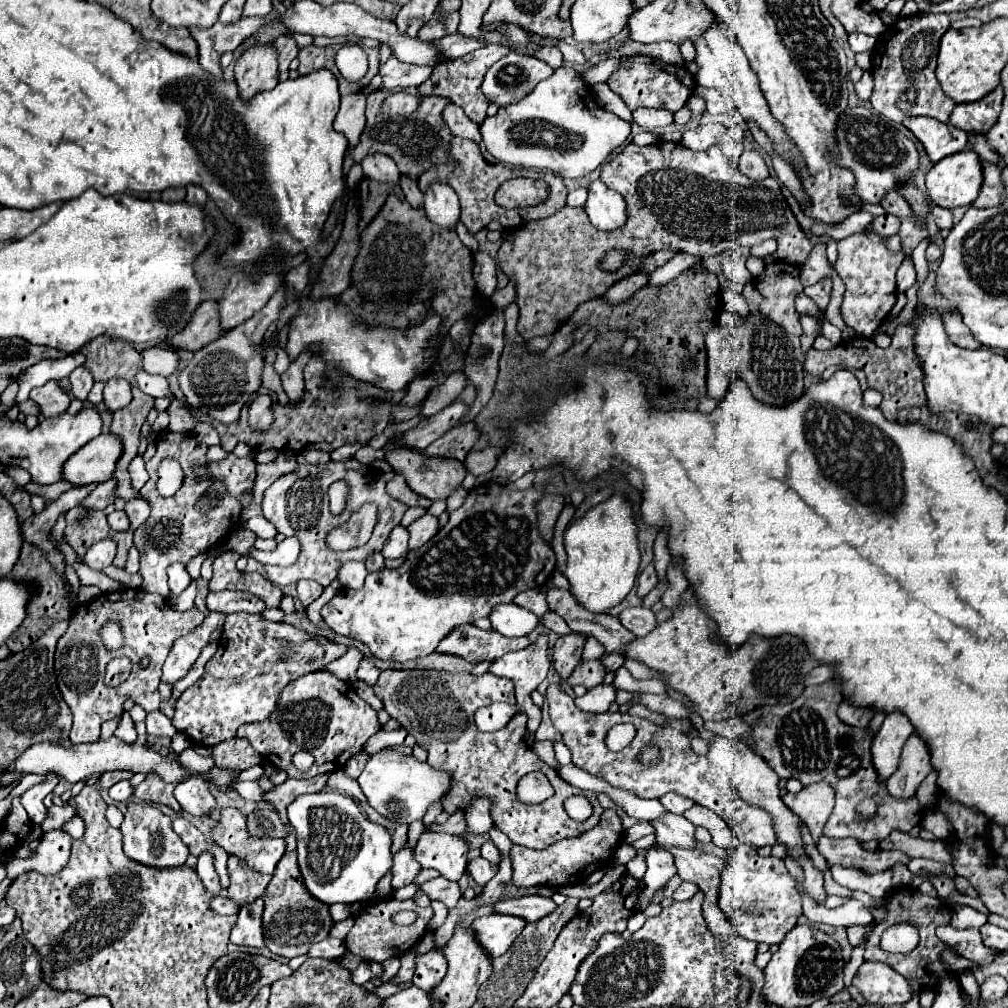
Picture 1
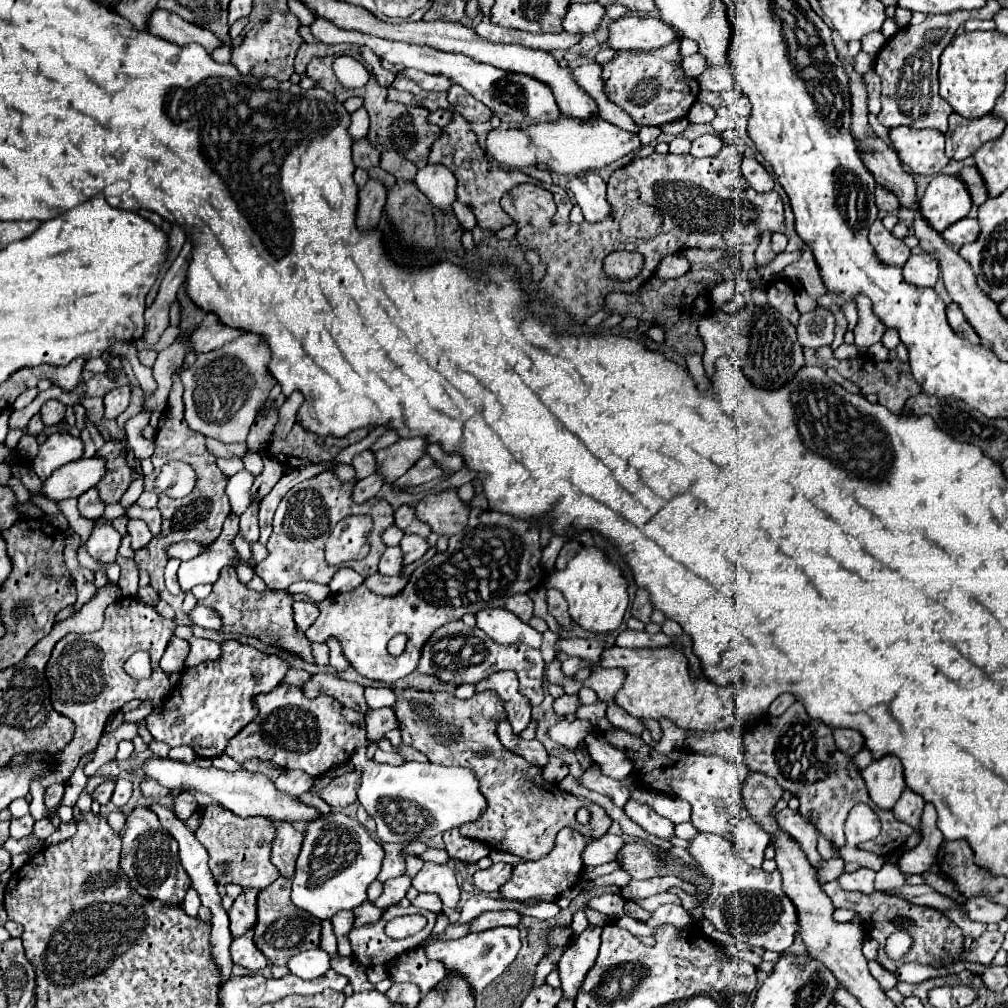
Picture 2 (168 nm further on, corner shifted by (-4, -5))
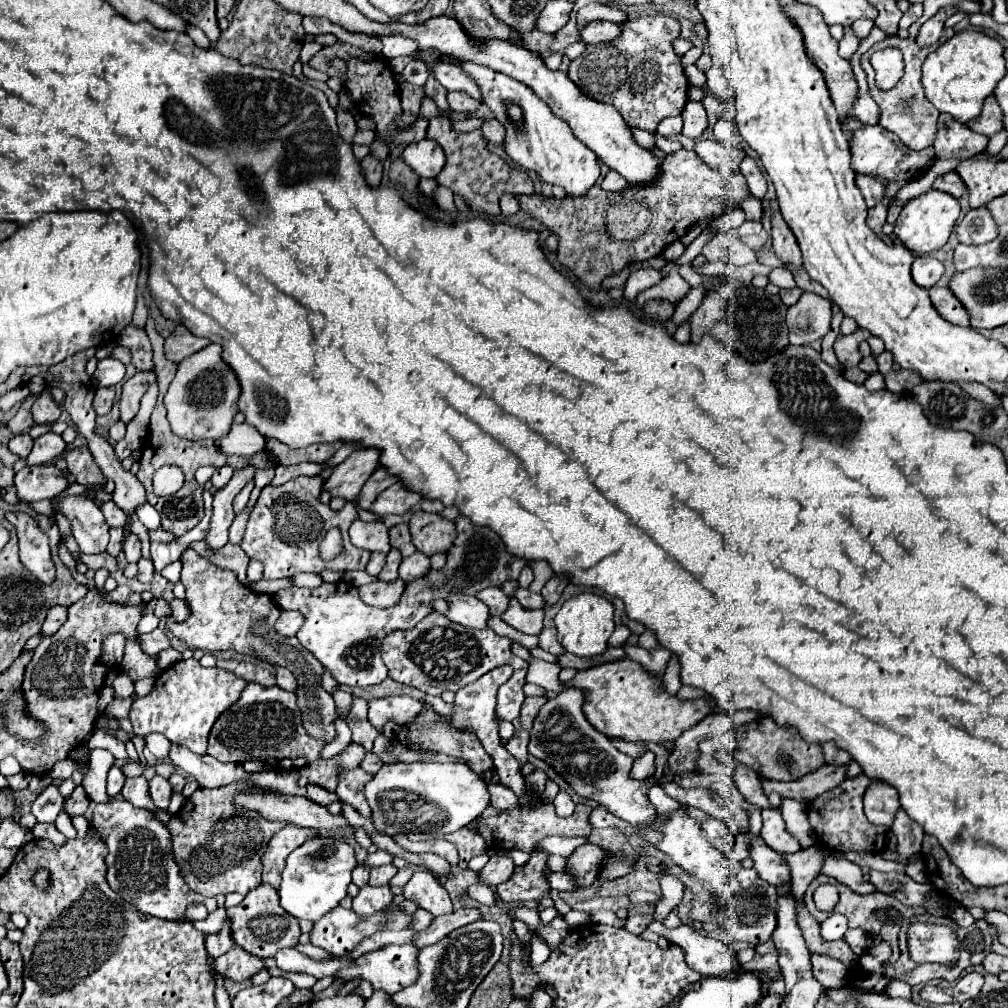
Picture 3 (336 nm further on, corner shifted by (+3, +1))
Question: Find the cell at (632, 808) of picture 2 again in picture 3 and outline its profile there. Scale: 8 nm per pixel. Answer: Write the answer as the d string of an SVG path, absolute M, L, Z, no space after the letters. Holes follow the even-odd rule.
M576 688L562 690L554 700L548 700L534 718L528 752L534 758L550 764L584 802L594 800L596 804L604 806L608 812L630 824L652 822L656 808L648 800L648 786L654 784L656 778L648 778L646 782L630 778L634 760L614 748L614 744L606 736L592 728L582 712L582 702L584 696Z

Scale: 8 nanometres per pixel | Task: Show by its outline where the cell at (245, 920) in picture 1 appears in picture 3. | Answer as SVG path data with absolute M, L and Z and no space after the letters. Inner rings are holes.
M234 946L230 952L226 952L216 960L216 972L220 972L220 976L226 976L232 982L244 982L252 978L256 972L260 972L262 968L264 962L244 952L240 946Z

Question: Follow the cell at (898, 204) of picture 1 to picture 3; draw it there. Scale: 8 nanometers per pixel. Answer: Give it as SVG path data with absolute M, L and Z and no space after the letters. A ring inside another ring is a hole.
M858 174L856 176L856 186L860 188L866 206L874 206L878 202L882 202L884 198L884 180L876 178L876 176L866 176L866 174Z

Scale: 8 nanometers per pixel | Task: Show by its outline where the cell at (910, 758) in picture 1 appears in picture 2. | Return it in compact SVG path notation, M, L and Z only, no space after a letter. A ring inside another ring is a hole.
M905 788L903 794L901 794L901 798L899 798L899 802L893 806L893 814L895 814L897 820L907 822L915 830L919 830L919 818L921 818L923 806L925 806L923 796L919 796L913 790L907 790Z

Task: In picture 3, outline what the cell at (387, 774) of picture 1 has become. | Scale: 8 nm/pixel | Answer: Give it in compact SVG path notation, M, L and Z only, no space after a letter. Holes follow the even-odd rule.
M384 764L366 784L366 798L372 808L374 826L388 836L410 832L452 834L476 820L490 806L490 792L482 776L468 764Z

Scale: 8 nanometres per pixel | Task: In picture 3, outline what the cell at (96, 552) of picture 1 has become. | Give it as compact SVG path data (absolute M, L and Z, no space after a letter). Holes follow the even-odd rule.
M84 494L54 496L52 504L56 512L72 524L72 536L82 554L102 554L108 546L108 524L96 502Z

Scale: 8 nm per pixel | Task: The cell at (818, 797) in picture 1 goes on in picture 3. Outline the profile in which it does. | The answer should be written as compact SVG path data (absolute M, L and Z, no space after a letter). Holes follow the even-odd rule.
M764 808L762 810L764 826L760 830L760 838L778 854L792 854L800 850L800 844L794 836L790 836L784 828L784 820L780 816L780 810Z

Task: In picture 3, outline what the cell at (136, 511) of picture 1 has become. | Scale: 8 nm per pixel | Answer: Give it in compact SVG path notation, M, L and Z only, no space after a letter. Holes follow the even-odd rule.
M130 534L124 542L124 556L128 562L138 562L140 560L140 540L136 534Z

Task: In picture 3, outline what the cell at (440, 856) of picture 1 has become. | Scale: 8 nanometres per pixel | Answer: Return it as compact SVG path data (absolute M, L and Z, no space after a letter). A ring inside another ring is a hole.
M416 870L410 882L402 888L404 898L418 904L418 908L428 910L432 916L442 916L454 912L448 892L436 882L436 878L426 870Z

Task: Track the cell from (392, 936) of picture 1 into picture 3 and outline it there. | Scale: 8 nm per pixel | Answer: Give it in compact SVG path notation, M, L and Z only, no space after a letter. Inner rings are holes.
M336 906L332 912L328 912L322 920L318 920L310 932L310 944L326 950L332 956L344 956L348 954L362 938L372 936L376 930L404 930L408 928L412 922L410 914L404 912L396 912L390 918L384 918L384 912L376 912L372 918L366 918L364 922L358 920L358 916L352 910L346 910L342 906Z

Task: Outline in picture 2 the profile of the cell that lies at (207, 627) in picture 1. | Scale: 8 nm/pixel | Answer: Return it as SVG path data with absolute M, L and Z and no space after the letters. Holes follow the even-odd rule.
M173 636L163 658L161 658L161 668L165 670L165 674L173 674L173 672L181 672L185 658L189 654L189 642L183 638Z

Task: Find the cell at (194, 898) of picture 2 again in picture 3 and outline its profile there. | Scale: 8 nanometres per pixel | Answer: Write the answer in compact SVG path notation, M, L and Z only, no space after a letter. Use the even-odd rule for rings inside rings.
M218 907L215 911L210 912L205 920L192 922L193 926L202 933L211 935L222 930L222 922L228 918L225 907Z

